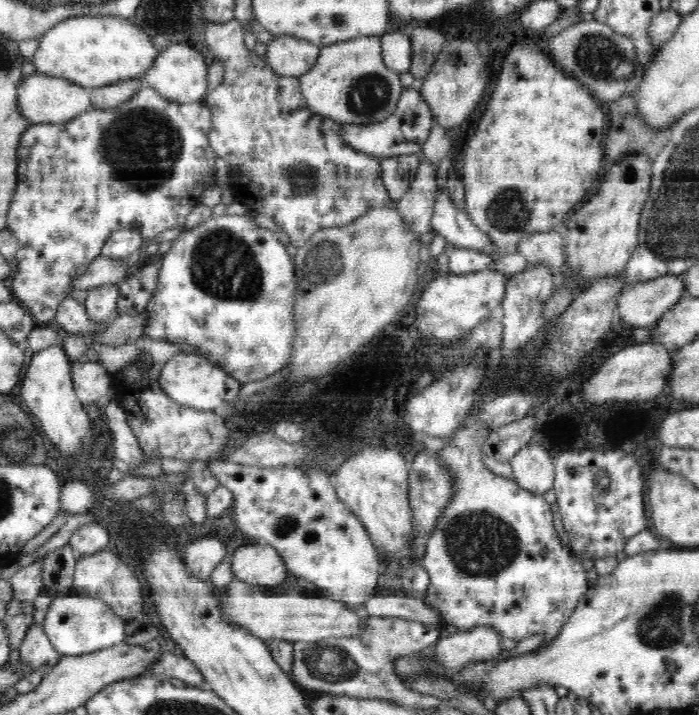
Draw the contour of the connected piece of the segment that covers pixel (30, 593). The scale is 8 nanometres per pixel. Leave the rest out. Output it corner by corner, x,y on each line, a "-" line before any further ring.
36,560
30,566
20,568
17,573
8,581
13,590
12,600
21,600
21,602
33,602
42,594
43,560

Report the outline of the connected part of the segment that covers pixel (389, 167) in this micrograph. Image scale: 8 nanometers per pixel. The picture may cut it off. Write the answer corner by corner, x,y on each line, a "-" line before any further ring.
419,154
389,156
380,160
382,184
392,201
398,202
408,193
420,161

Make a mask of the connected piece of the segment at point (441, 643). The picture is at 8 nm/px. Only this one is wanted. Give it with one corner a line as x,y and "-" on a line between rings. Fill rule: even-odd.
482,625
472,630
450,629
435,644
432,661
447,670
447,674
460,674
464,667
500,656
502,637
494,627

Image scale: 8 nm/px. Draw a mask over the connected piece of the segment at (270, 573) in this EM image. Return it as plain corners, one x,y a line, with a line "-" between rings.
263,543
236,548
230,560
236,580
261,589
282,586
291,578
278,552

